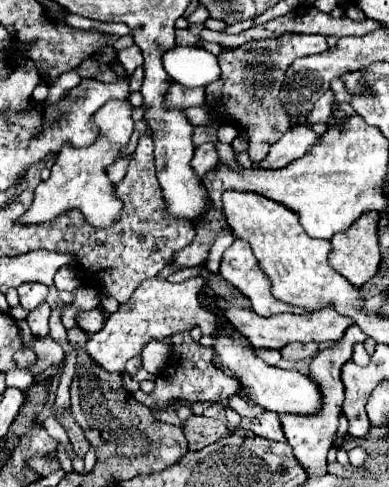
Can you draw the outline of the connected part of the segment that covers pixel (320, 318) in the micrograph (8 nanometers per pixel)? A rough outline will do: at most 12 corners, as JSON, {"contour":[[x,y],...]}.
{"contour":[[229,303],[227,319],[253,347],[339,341],[351,317],[315,313],[261,317]]}

